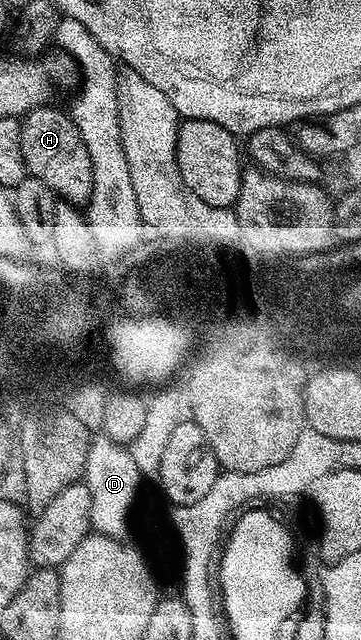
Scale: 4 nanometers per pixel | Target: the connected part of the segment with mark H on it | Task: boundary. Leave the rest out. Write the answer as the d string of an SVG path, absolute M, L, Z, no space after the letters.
M55 104L38 106L21 118L21 156L25 156L25 164L30 177L41 180L55 193L56 199L70 204L76 208L86 207L93 192L93 167L90 164L89 152L86 151L85 143L81 138L77 124L66 109L58 110Z

